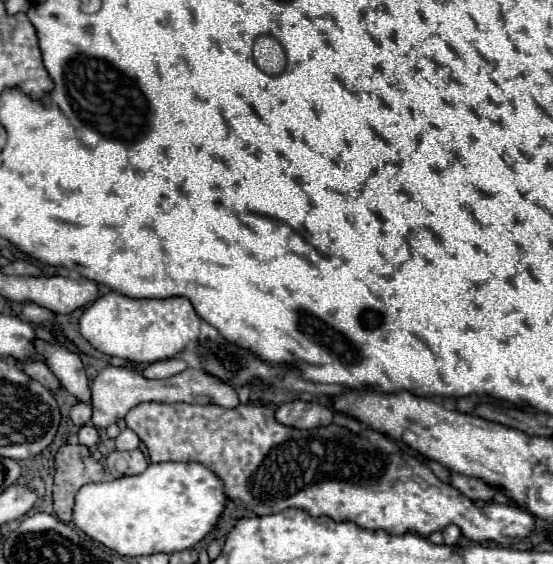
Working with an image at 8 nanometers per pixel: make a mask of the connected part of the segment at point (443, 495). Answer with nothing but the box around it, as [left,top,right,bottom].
[126,402,534,546]

